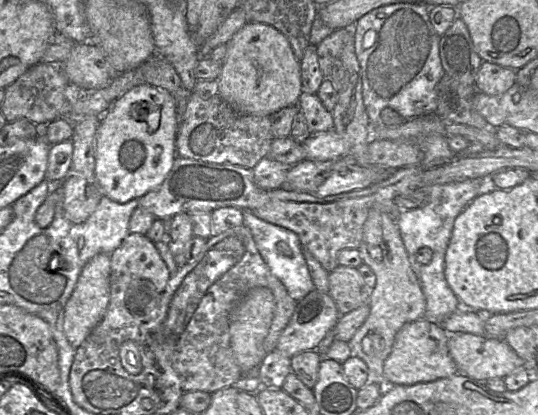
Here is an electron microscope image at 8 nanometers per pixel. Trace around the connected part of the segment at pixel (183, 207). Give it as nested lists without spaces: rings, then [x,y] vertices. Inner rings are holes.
[[[177,157],[170,172],[162,184],[138,199],[138,207],[152,213],[156,219],[171,219],[179,213],[192,215],[200,212],[212,212],[221,207],[238,207],[241,210],[254,211],[265,205],[270,199],[270,191],[260,188],[253,175],[253,170],[232,164],[213,164],[208,162]]]

